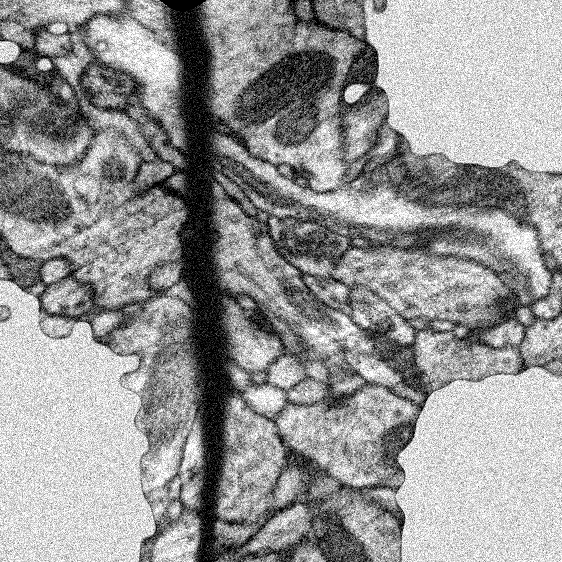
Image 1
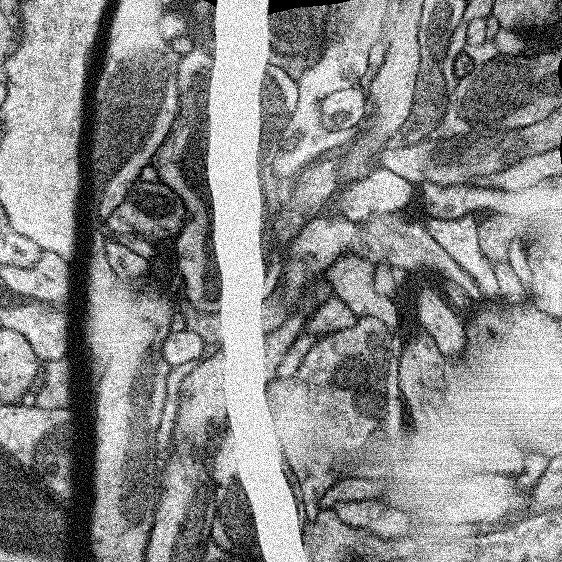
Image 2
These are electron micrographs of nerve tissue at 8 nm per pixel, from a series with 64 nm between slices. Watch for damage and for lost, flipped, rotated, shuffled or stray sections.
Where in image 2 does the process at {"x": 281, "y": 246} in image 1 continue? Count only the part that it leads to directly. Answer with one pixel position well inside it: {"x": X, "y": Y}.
{"x": 152, "y": 213}

